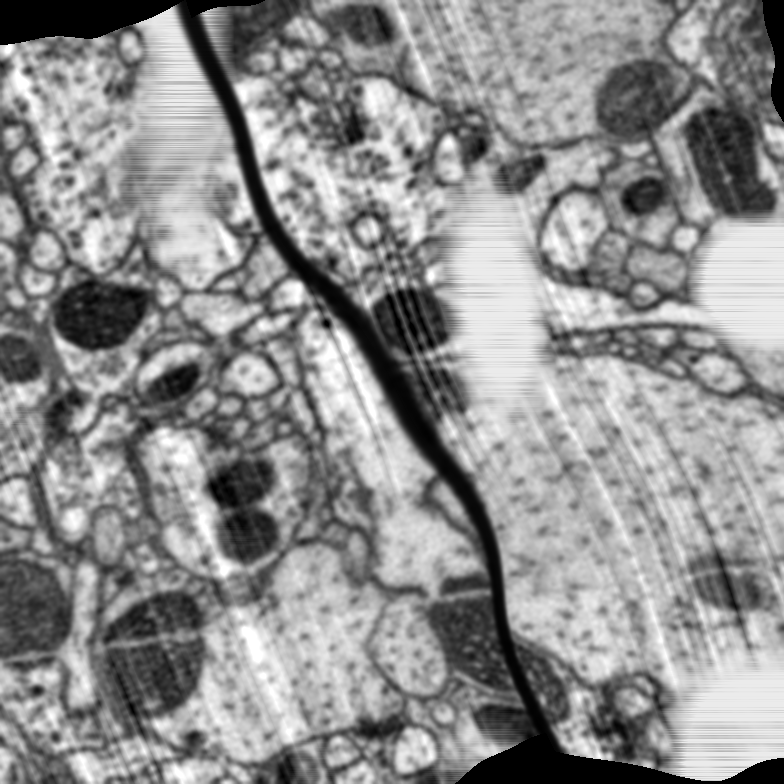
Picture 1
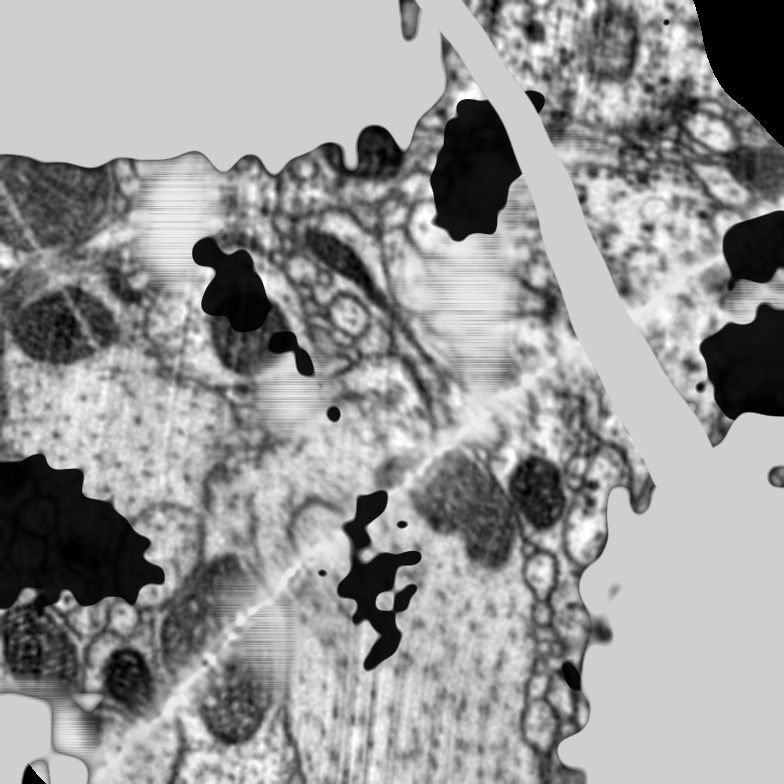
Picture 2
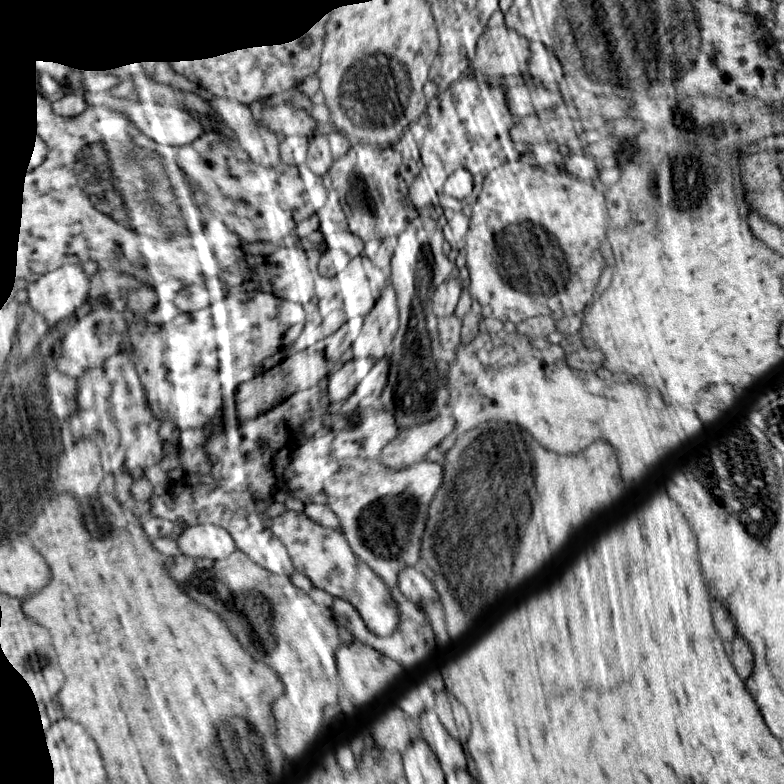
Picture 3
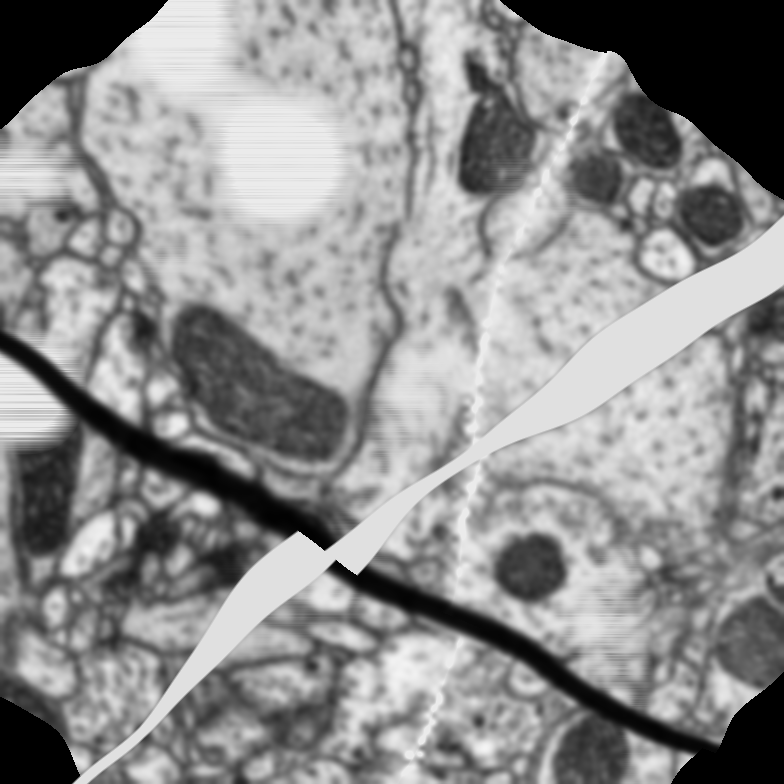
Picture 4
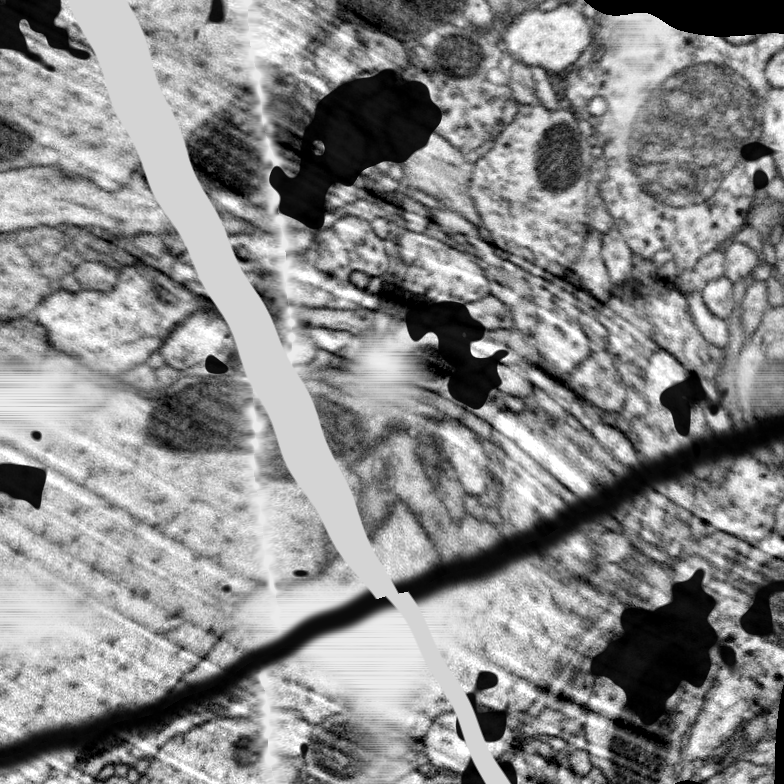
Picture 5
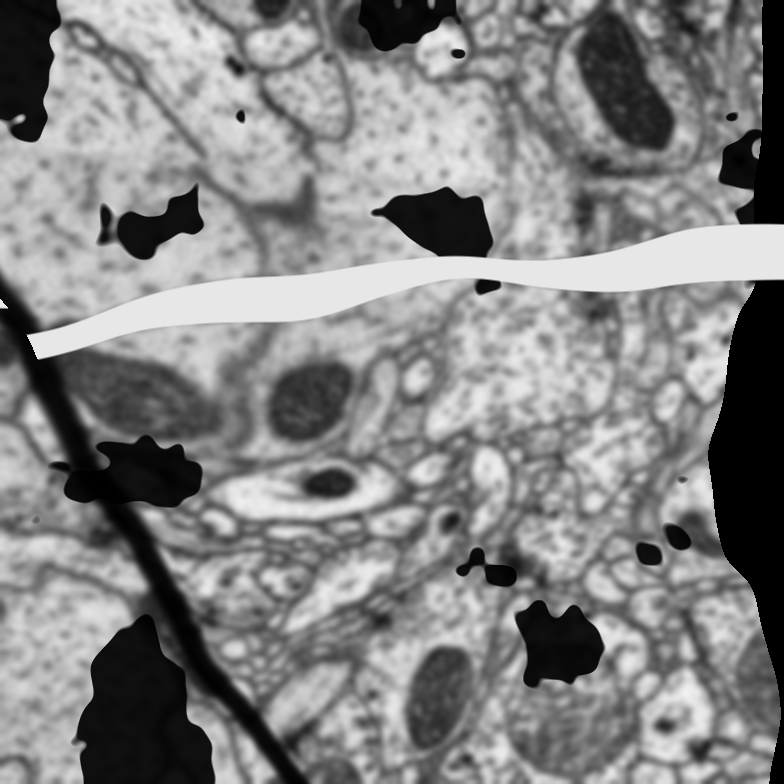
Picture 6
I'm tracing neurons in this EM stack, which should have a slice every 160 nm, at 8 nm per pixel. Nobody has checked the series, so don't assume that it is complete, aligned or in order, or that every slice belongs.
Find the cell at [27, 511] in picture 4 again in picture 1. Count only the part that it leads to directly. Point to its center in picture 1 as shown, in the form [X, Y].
[514, 188]

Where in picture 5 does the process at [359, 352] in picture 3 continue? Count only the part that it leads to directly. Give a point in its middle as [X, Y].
[489, 311]

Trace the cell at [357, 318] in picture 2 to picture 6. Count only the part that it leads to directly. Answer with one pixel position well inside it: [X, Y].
[432, 469]

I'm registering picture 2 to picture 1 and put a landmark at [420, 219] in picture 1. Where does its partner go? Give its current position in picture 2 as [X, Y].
[621, 434]

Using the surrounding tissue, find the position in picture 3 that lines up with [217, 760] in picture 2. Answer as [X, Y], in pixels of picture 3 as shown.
[783, 534]

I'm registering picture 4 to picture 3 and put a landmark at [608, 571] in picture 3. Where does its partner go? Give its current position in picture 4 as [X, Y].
[344, 201]

